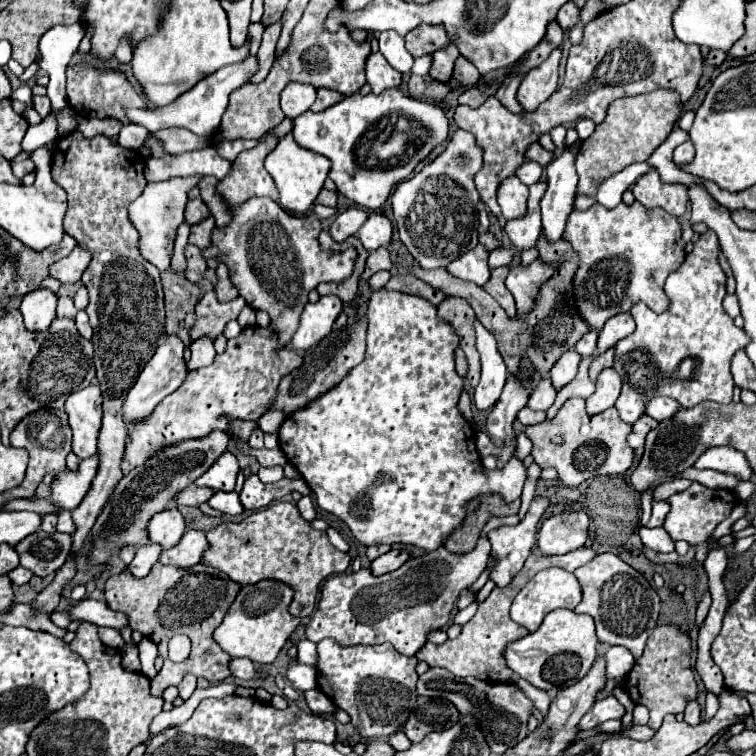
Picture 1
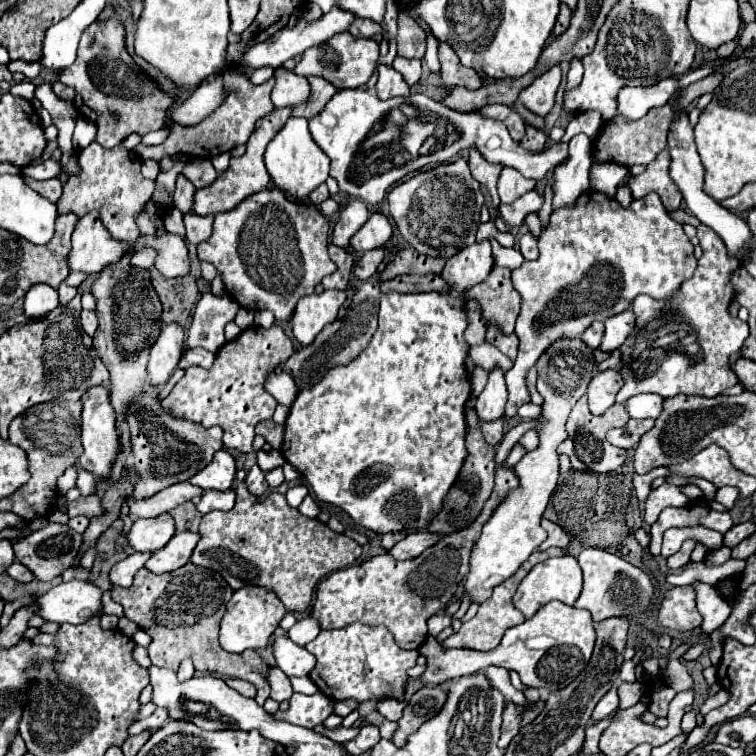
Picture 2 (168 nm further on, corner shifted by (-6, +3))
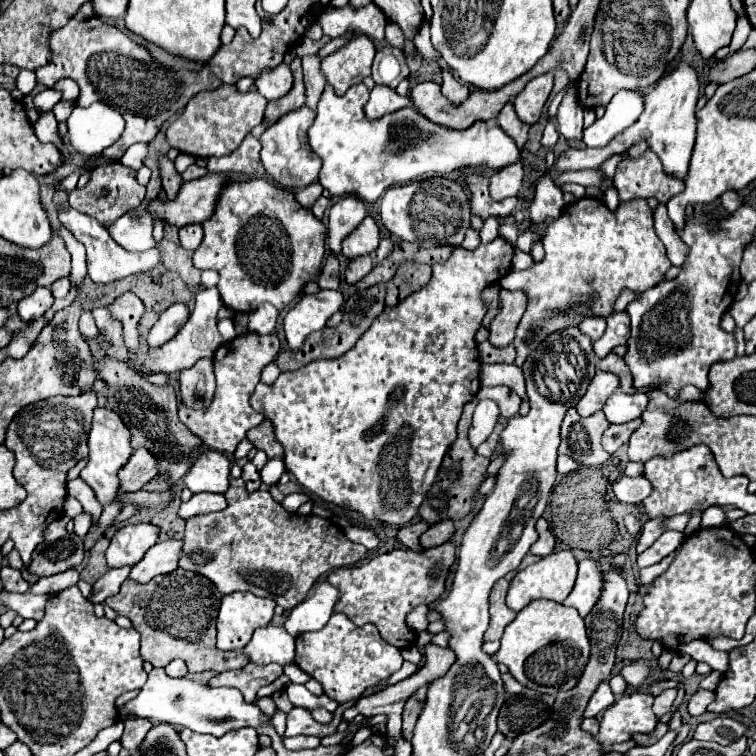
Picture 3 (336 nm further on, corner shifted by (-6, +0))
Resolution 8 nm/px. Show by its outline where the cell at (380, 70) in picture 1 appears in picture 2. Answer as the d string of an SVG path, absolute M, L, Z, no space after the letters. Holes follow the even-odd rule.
M379 65L377 67L379 73L379 81L377 81L377 95L381 99L391 99L397 95L409 95L409 85L405 83L405 79L401 77L399 71L395 71L391 65Z

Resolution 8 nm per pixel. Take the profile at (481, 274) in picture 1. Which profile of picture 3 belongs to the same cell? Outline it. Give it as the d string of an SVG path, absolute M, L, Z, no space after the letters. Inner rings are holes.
M497 236L489 244L479 244L475 250L465 250L465 248L457 246L453 250L453 254L447 258L447 262L433 264L433 276L431 276L429 284L425 284L421 290L407 296L401 304L397 304L393 308L385 308L373 320L371 328L343 356L333 358L333 360L325 360L325 358L315 360L315 362L295 370L295 372L283 372L269 386L263 384L263 382L257 384L255 392L251 394L251 406L253 406L253 410L263 410L265 418L273 424L275 438L285 448L285 460L283 460L285 470L289 474L293 474L297 478L297 482L309 494L315 494L325 502L333 502L337 506L357 510L367 520L379 520L379 522L387 522L387 524L395 524L395 526L405 526L417 516L417 508L421 506L421 502L425 498L425 492L431 488L431 484L437 476L437 468L441 466L441 460L443 460L449 444L453 444L453 440L457 438L457 422L459 422L461 410L477 394L477 390L481 388L481 382L479 382L481 360L479 360L477 342L475 342L475 334L477 334L477 330L481 326L481 320L487 312L487 306L481 300L481 292L487 286L499 282L511 270L511 260L513 260L513 246L507 240L503 240L501 236Z

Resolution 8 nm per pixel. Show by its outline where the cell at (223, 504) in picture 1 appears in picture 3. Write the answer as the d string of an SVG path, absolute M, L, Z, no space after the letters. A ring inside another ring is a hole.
M199 492L193 494L191 500L183 502L179 508L179 516L181 518L191 518L191 516L199 516L199 514L209 514L209 512L217 512L221 508L225 508L225 496L223 494L209 494L209 492Z

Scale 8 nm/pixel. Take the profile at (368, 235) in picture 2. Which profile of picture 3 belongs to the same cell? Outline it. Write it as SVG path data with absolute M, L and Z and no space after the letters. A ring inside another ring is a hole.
M367 216L343 242L343 256L345 258L357 258L357 256L367 256L373 254L379 246L379 228L371 216Z

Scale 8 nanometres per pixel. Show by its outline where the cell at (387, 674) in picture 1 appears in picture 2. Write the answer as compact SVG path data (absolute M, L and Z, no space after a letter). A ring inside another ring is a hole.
M361 623L347 625L345 629L321 631L305 649L317 659L311 679L319 691L337 701L355 699L357 703L403 699L409 679L407 669L411 669L419 657L419 651L401 649L385 627L367 627Z

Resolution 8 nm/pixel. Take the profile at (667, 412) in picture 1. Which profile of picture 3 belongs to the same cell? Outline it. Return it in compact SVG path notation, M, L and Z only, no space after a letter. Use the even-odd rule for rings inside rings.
M617 390L603 404L603 414L611 424L623 424L633 418L639 418L641 412L645 410L645 404L647 404L647 394L641 394L641 392L625 394Z

